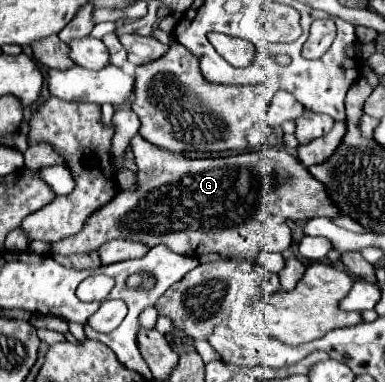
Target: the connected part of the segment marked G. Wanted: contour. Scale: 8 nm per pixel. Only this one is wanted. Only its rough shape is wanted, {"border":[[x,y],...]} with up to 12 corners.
{"border":[[140,134],[118,192],[52,254],[108,240],[256,260],[340,216],[286,150],[192,160]]}

